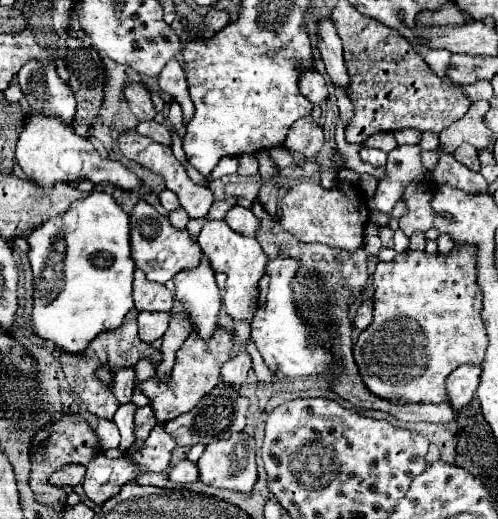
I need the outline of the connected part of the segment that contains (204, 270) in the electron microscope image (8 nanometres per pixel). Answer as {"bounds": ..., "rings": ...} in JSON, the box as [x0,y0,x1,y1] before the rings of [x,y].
{"bounds":[174,258,222,340],"rings":[[[204,258],[204,264],[200,264],[200,268],[178,272],[174,284],[174,300],[186,308],[192,328],[200,334],[200,338],[208,340],[218,328],[218,314],[222,308],[222,296],[216,286],[210,260]]]}

